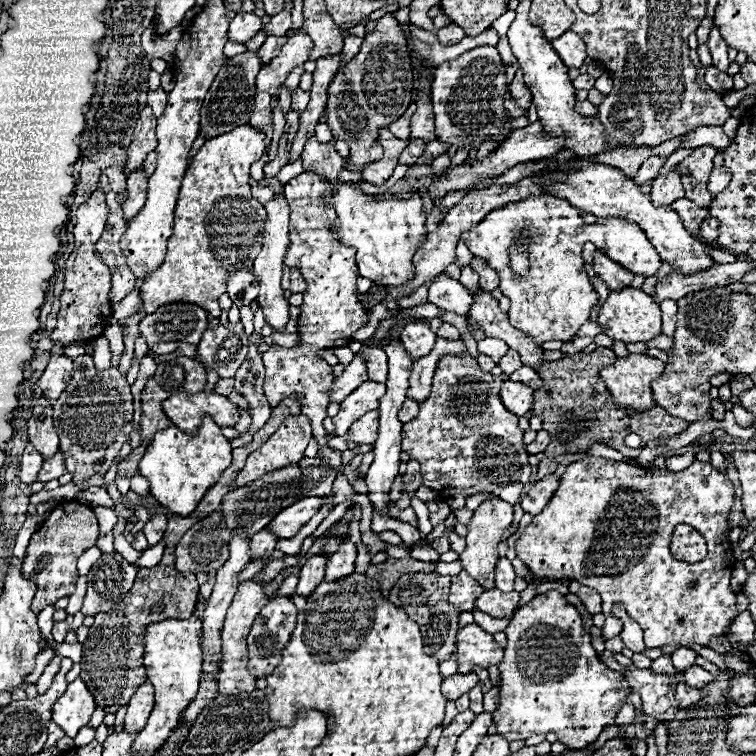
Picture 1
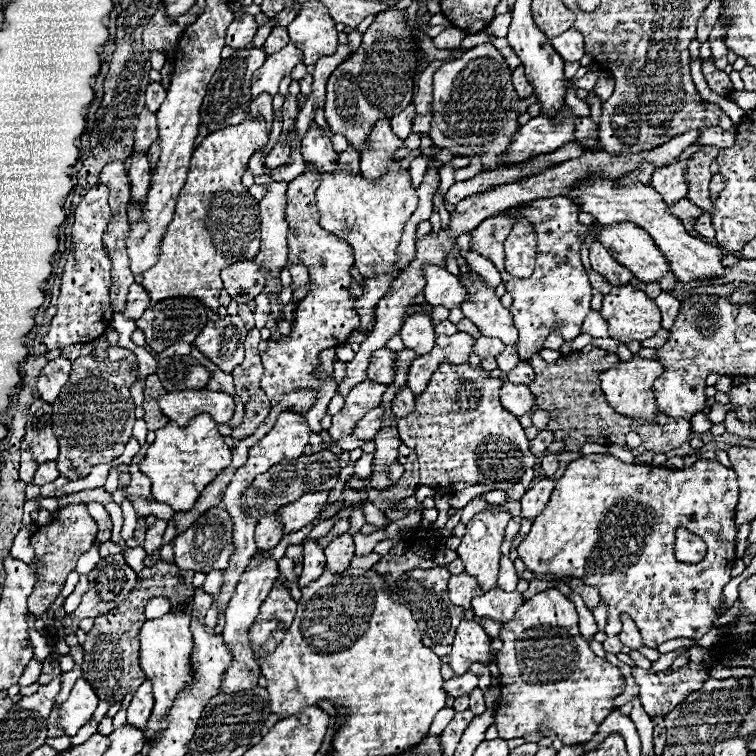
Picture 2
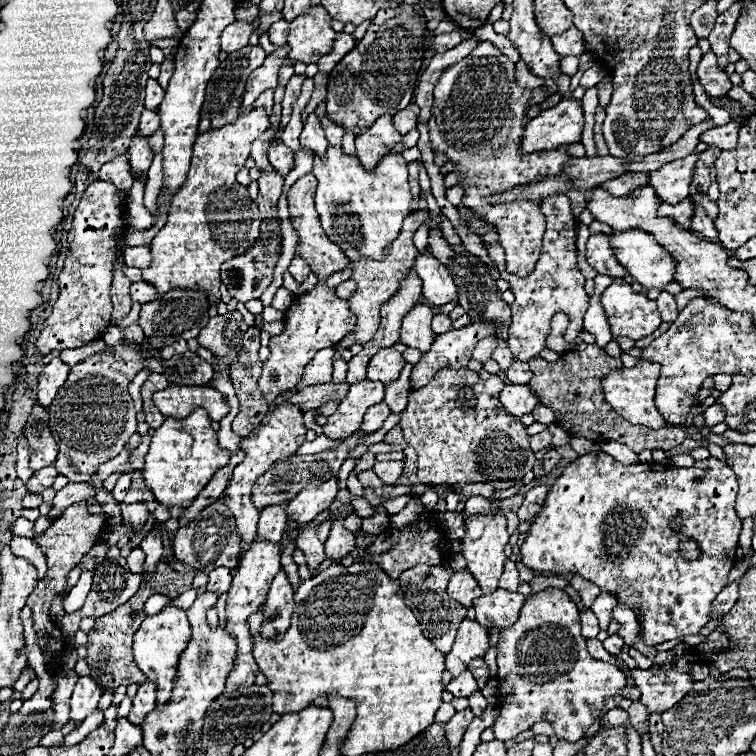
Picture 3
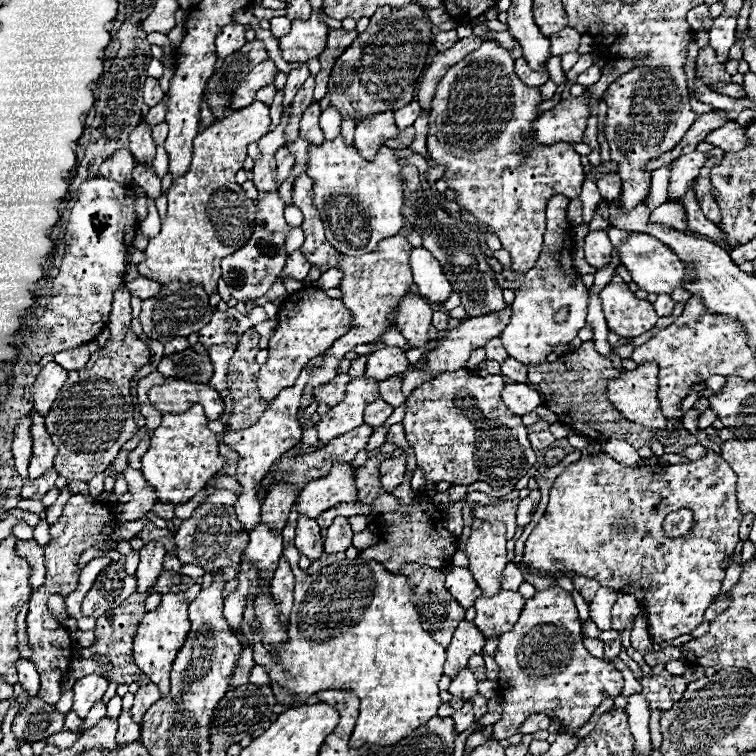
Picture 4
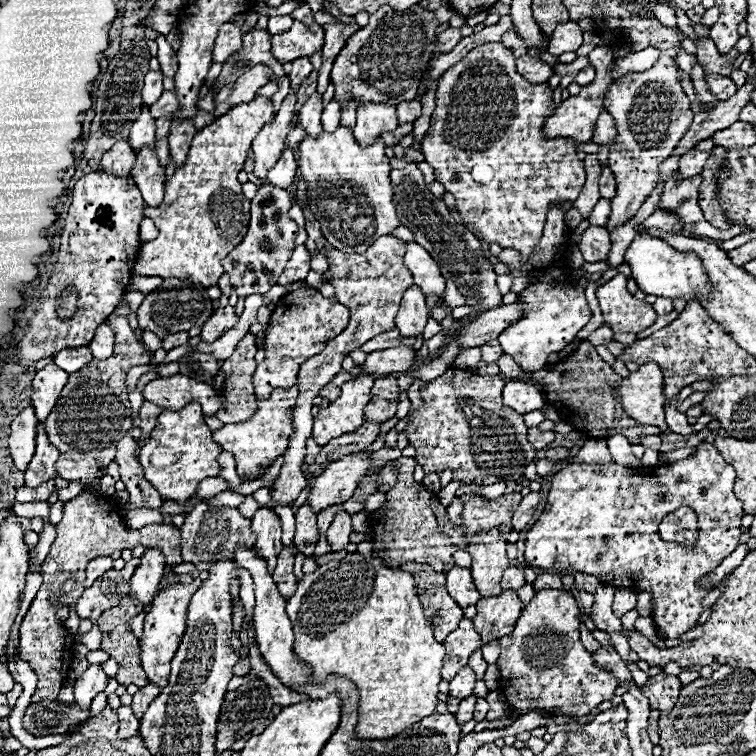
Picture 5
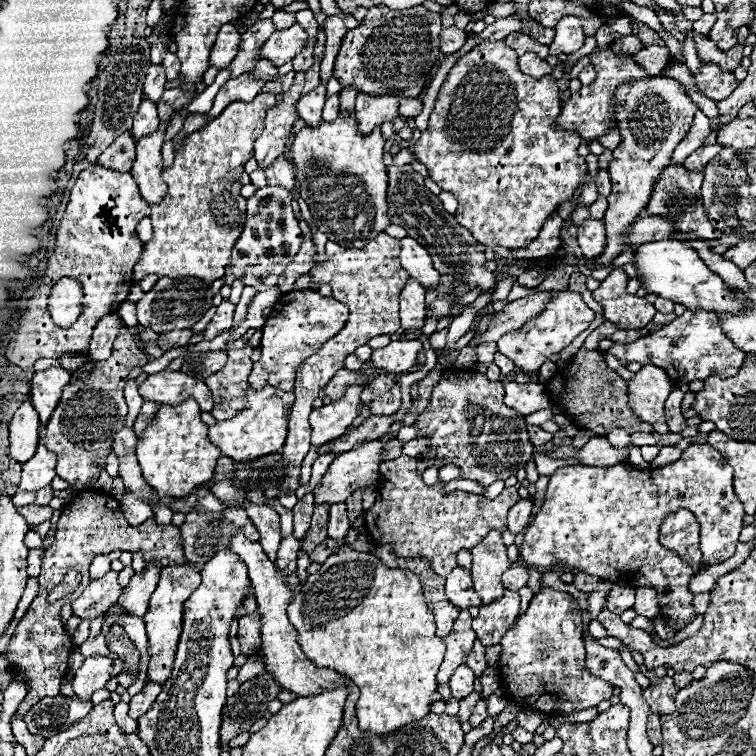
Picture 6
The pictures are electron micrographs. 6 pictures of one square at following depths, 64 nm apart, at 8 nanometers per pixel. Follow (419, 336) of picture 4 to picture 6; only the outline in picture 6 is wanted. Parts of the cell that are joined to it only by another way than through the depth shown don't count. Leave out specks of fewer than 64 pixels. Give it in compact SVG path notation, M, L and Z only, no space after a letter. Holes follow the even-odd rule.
M408 278L404 290L400 292L400 324L406 330L420 330L424 326L426 302L424 286L416 278Z

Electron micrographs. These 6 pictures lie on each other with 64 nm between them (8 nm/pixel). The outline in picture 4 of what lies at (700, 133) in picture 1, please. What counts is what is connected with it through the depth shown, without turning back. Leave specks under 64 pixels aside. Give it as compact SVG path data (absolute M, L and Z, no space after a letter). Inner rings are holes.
M726 122L726 126L722 126L720 130L708 134L706 142L720 146L724 152L736 152L748 146L750 140L746 138L746 126L740 126L738 122Z

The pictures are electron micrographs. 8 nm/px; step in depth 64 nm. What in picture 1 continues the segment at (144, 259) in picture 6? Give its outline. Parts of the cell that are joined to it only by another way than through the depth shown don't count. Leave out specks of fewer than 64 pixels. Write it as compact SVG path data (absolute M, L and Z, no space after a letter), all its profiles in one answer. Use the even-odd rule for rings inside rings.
M242 124L230 132L210 138L190 160L186 176L182 180L172 236L168 238L166 258L158 270L144 278L140 294L144 308L140 314L126 318L128 338L124 338L126 350L120 356L120 370L128 372L134 356L134 338L138 336L138 322L144 314L156 310L164 302L196 302L204 306L208 314L220 316L218 298L226 292L228 270L240 266L252 268L256 254L262 246L264 232L264 206L250 194L250 166L266 152L264 132L250 124Z

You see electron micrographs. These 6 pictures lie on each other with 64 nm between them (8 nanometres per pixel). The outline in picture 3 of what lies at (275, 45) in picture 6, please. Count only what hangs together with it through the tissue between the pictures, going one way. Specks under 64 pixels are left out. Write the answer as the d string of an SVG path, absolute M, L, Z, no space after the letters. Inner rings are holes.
M310 6L306 16L298 16L290 22L290 34L286 46L290 48L288 58L294 62L318 62L322 54L328 54L332 48L334 30L330 26L332 18L322 6Z

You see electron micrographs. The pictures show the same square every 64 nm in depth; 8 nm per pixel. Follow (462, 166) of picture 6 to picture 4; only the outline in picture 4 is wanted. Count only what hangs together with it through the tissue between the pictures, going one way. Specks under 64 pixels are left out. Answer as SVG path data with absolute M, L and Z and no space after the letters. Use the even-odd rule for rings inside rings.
M484 42L478 50L448 68L440 80L432 100L430 132L426 138L428 156L436 166L444 166L442 178L448 182L448 188L456 192L456 204L500 238L502 248L514 258L514 270L520 274L534 266L542 250L542 236L546 230L544 208L548 200L556 194L570 200L578 198L584 184L584 166L570 142L542 146L534 140L534 122L542 114L538 112L540 102L540 88L520 82L510 52L496 42Z

